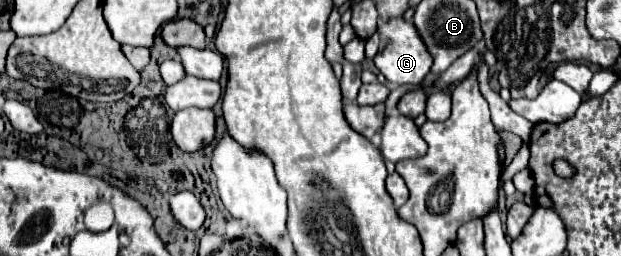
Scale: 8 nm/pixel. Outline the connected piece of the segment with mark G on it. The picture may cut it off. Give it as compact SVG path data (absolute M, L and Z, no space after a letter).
M392 18L392 20L380 20L380 24L390 26L390 38L384 46L384 50L380 50L374 56L374 64L376 68L386 76L388 82L392 84L420 84L426 74L430 72L432 66L432 58L430 52L426 50L416 26L412 22L408 22L406 18Z

